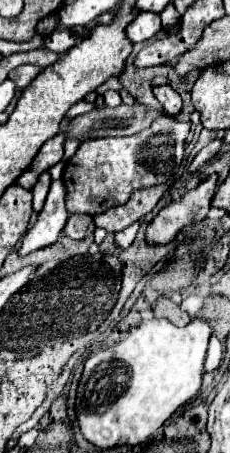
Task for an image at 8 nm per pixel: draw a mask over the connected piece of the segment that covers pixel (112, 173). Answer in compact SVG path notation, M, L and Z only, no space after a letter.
M163 115L151 123L149 129L131 135L131 137L99 137L99 139L87 139L81 143L79 151L67 161L65 173L63 173L63 183L67 189L65 201L67 201L67 211L69 213L87 213L91 217L105 213L111 207L123 205L133 191L137 189L147 189L153 185L167 183L177 169L181 167L183 161L183 145L185 137L189 135L189 123L175 121L169 115Z

